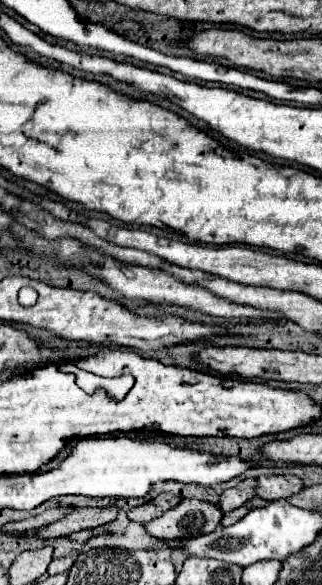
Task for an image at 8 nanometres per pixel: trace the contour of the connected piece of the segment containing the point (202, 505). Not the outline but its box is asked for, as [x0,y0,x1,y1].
[146,500,222,538]

